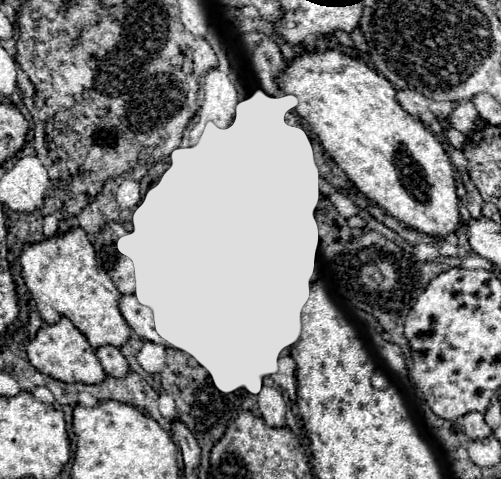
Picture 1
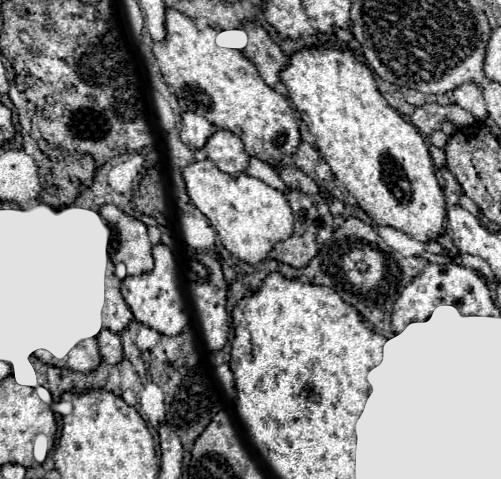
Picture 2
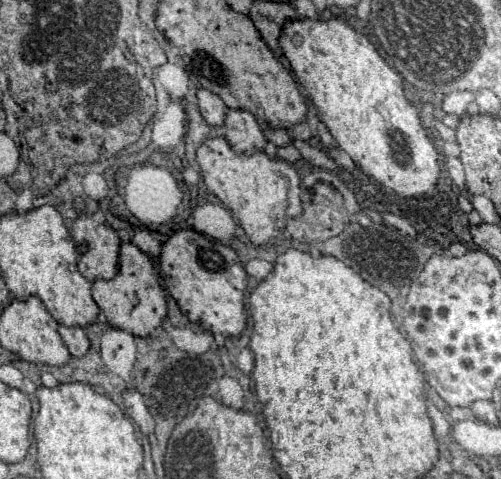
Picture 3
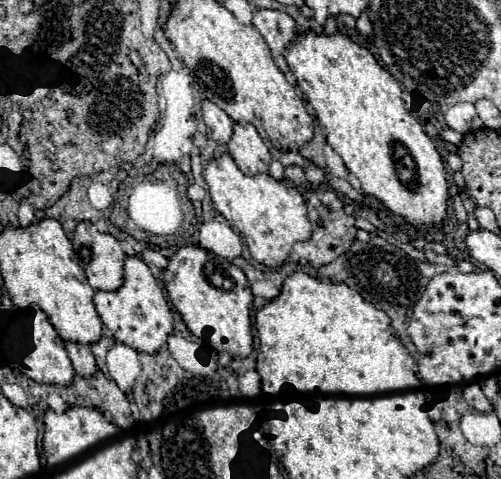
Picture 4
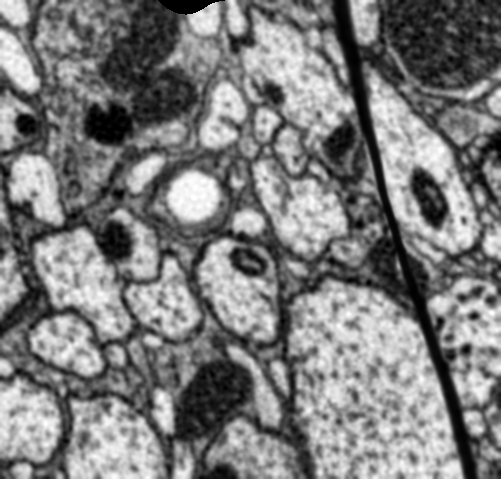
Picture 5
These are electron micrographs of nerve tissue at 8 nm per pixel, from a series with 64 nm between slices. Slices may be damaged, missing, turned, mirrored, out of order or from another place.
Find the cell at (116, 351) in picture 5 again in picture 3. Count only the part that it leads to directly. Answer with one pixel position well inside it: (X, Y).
(79, 345)

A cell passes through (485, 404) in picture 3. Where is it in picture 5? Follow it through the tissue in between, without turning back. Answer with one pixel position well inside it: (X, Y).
(474, 425)

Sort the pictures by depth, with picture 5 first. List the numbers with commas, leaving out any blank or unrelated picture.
5, 2, 1, 4, 3

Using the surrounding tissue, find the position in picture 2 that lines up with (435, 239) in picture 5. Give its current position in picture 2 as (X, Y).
(407, 233)

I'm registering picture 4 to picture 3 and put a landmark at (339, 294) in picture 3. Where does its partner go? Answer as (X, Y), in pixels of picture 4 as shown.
(344, 312)

